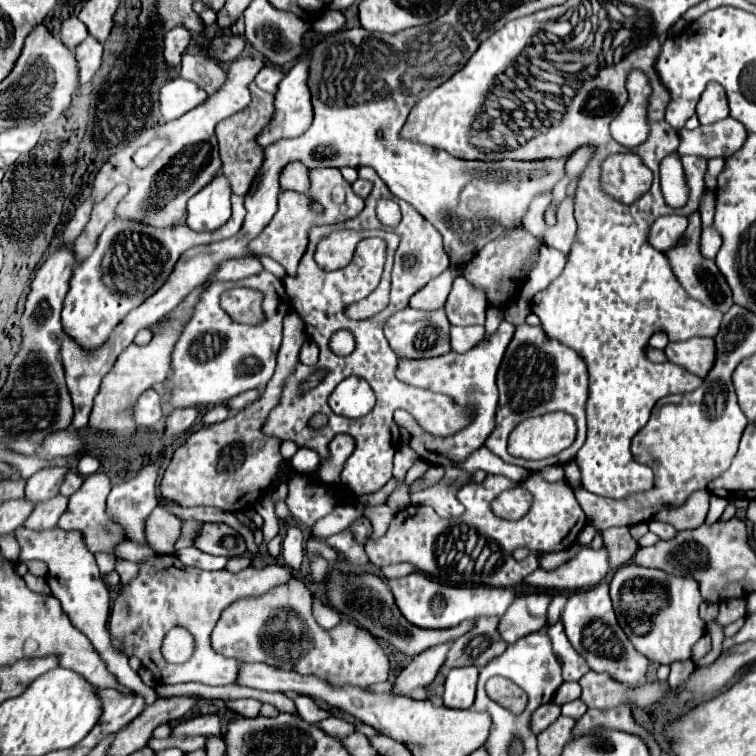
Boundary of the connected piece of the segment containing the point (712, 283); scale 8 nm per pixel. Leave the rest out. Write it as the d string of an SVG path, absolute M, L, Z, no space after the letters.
M693 213L693 221L691 221L691 229L687 231L687 235L679 241L679 245L675 249L671 249L671 253L667 253L669 261L671 261L671 267L673 267L673 273L677 275L679 283L683 285L683 289L689 293L689 297L701 301L703 305L715 309L715 311L721 311L721 313L727 313L733 305L733 299L731 299L731 289L725 281L725 277L721 275L721 271L717 269L715 261L709 261L701 255L699 251L699 237L701 237L701 219L699 219L699 213Z

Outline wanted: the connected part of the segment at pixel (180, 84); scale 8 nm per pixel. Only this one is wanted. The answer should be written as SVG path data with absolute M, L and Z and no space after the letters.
M183 77L171 79L161 89L161 115L165 117L165 121L177 119L187 111L195 109L205 99L207 99L207 93L197 83L187 81Z

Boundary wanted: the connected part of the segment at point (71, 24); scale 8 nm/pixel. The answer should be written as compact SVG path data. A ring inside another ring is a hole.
M69 17L61 25L61 41L71 49L75 49L87 35L87 27L77 17Z

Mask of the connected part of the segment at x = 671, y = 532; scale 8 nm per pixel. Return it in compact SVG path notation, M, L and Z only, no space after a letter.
M649 521L647 527L649 527L651 533L655 533L655 535L661 537L661 539L671 539L671 537L675 537L675 533L677 533L673 525L663 523L663 521Z

